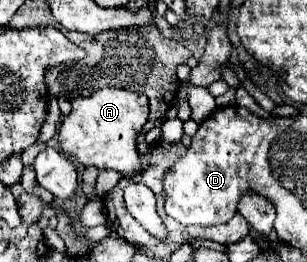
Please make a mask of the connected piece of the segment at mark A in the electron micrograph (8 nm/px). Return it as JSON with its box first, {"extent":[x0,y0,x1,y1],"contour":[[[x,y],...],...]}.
{"extent":[58,87,148,177],"contour":[[[104,87],[90,97],[78,97],[72,101],[72,111],[62,119],[58,129],[60,149],[74,157],[82,167],[96,167],[98,171],[112,169],[124,177],[132,177],[140,167],[140,153],[136,137],[148,121],[148,97],[126,89]]]}

